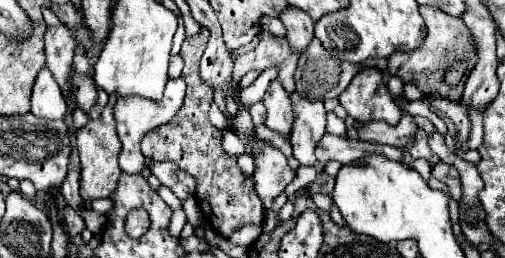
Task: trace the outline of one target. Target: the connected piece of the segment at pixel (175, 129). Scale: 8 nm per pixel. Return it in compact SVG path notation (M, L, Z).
M201 28L197 36L191 36L183 42L181 58L185 62L185 68L181 78L187 82L185 102L167 124L159 126L155 132L149 132L143 138L141 150L145 156L151 156L153 160L169 160L175 162L179 168L187 170L187 174L191 174L197 182L195 196L197 196L199 210L205 214L203 220L213 230L217 230L217 234L229 238L235 230L243 228L245 224L263 222L263 202L255 192L253 178L247 178L239 168L237 158L229 156L221 148L219 130L209 122L207 114L213 102L213 90L207 88L207 84L199 78L199 60L205 52L207 40L209 40L209 32L207 28Z

